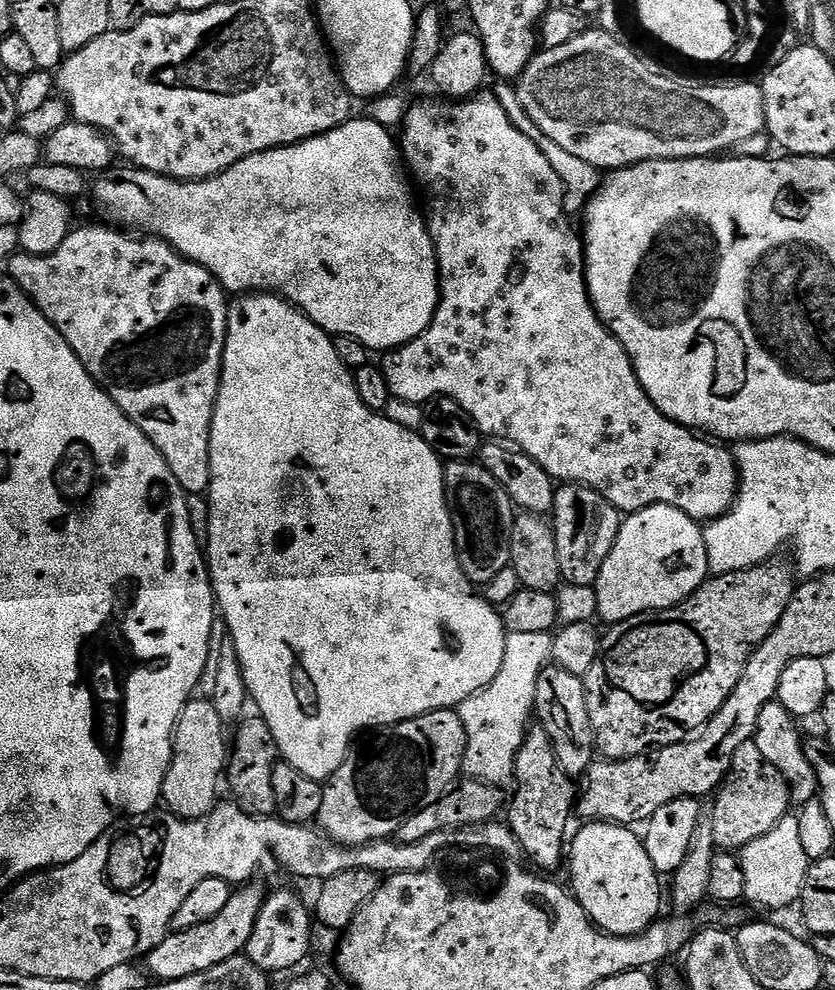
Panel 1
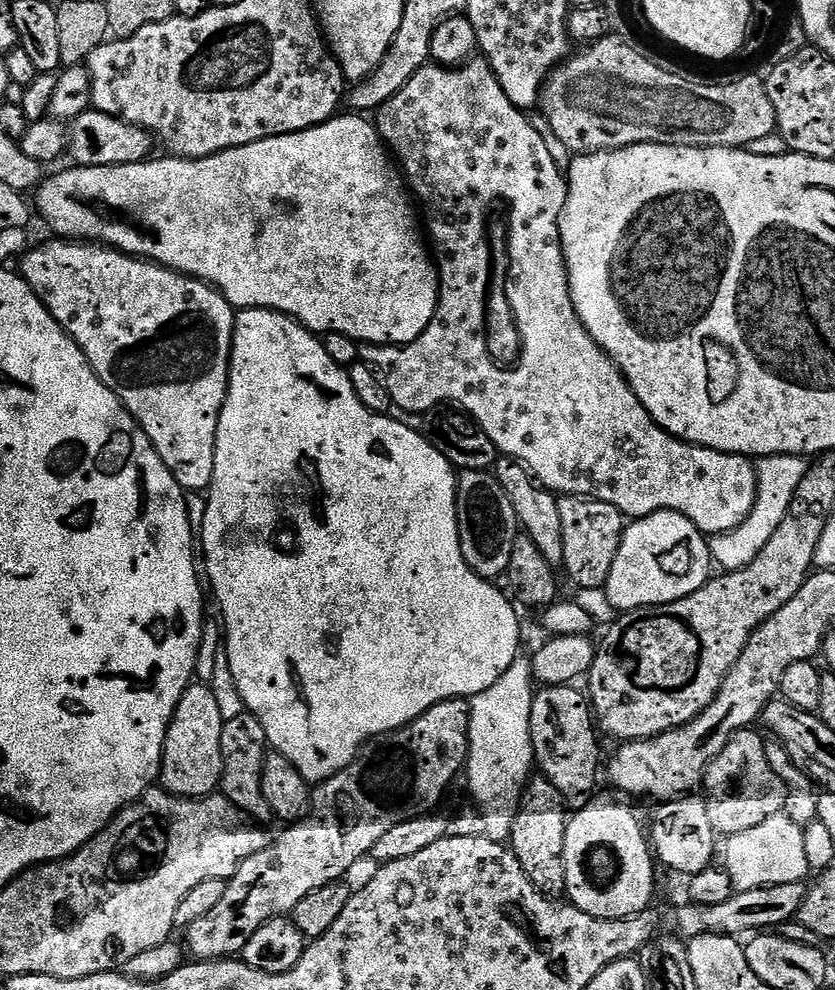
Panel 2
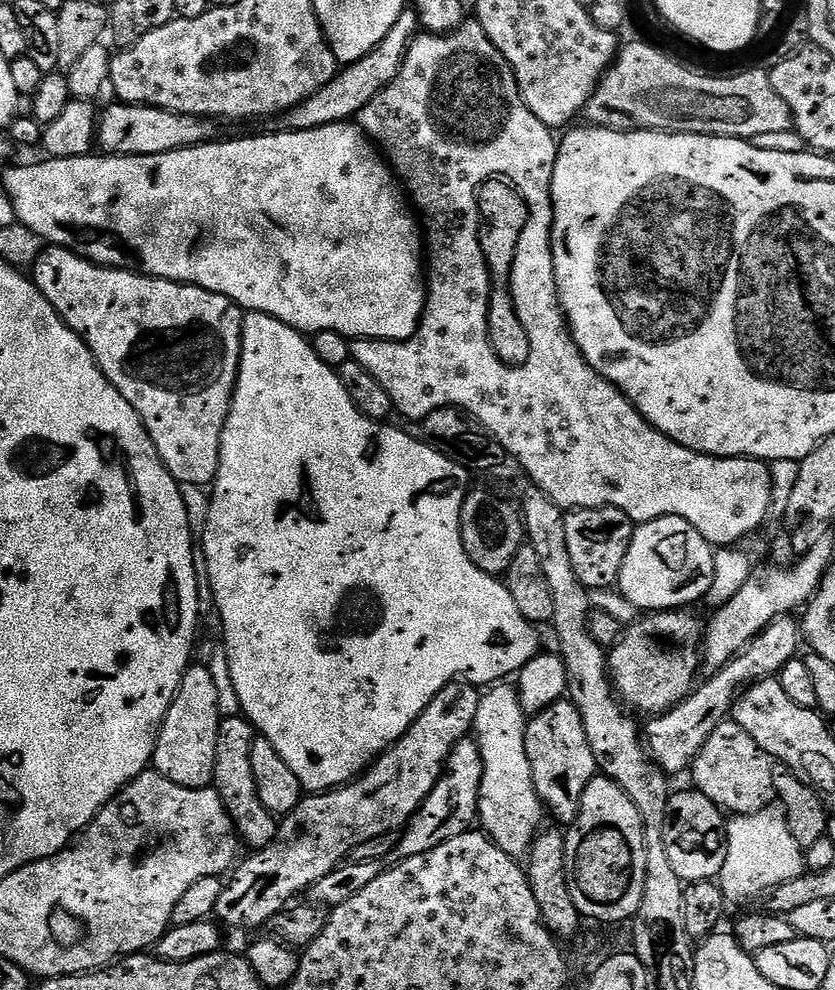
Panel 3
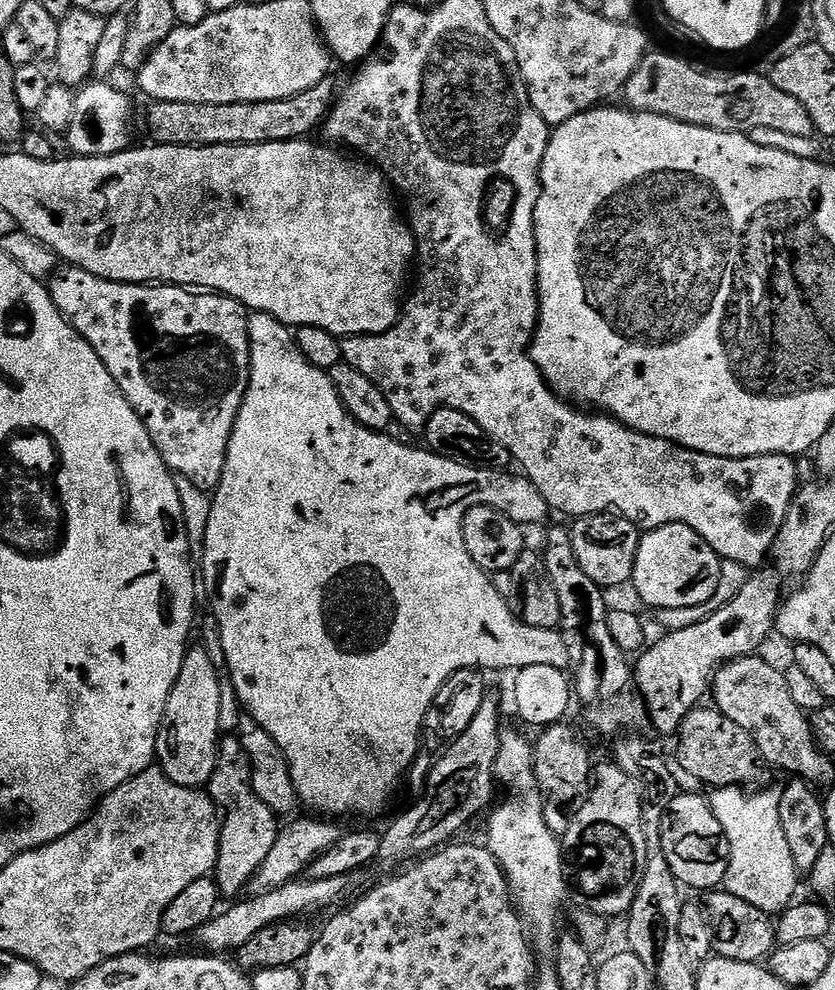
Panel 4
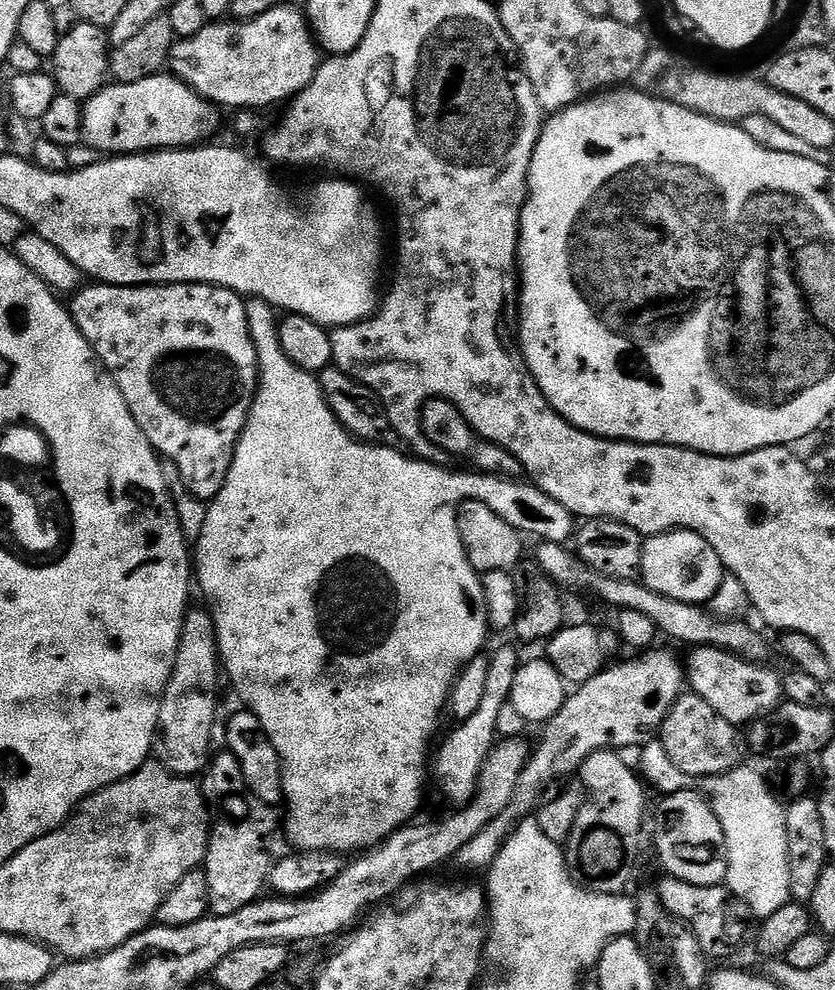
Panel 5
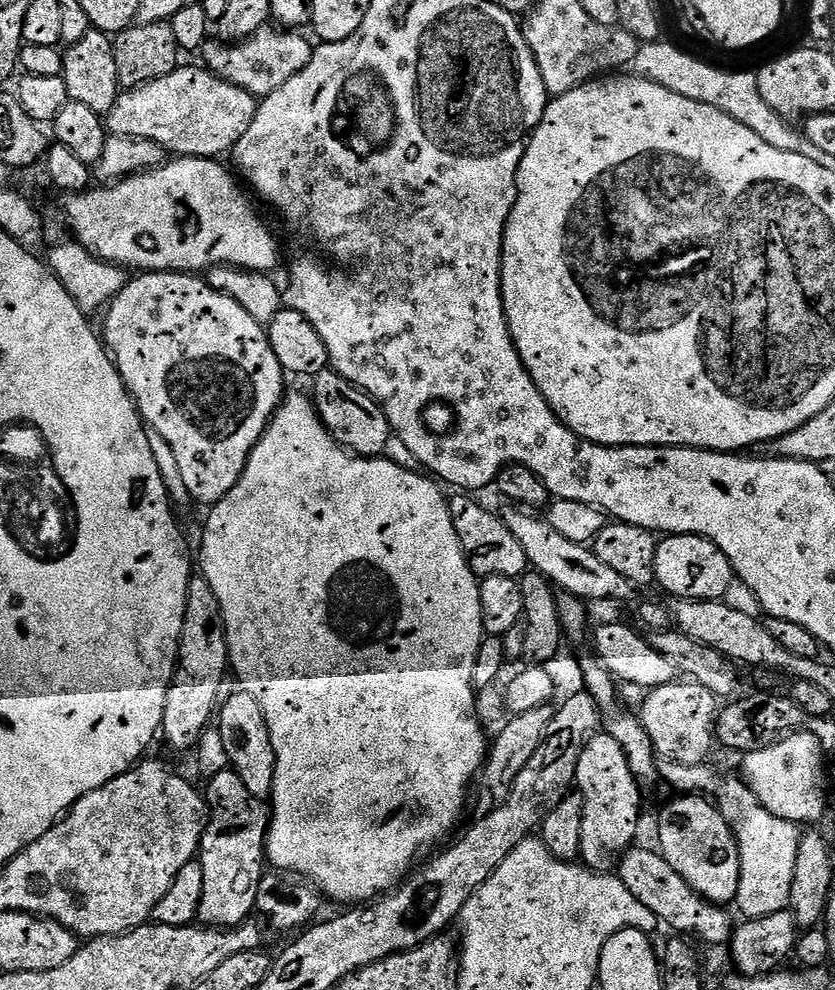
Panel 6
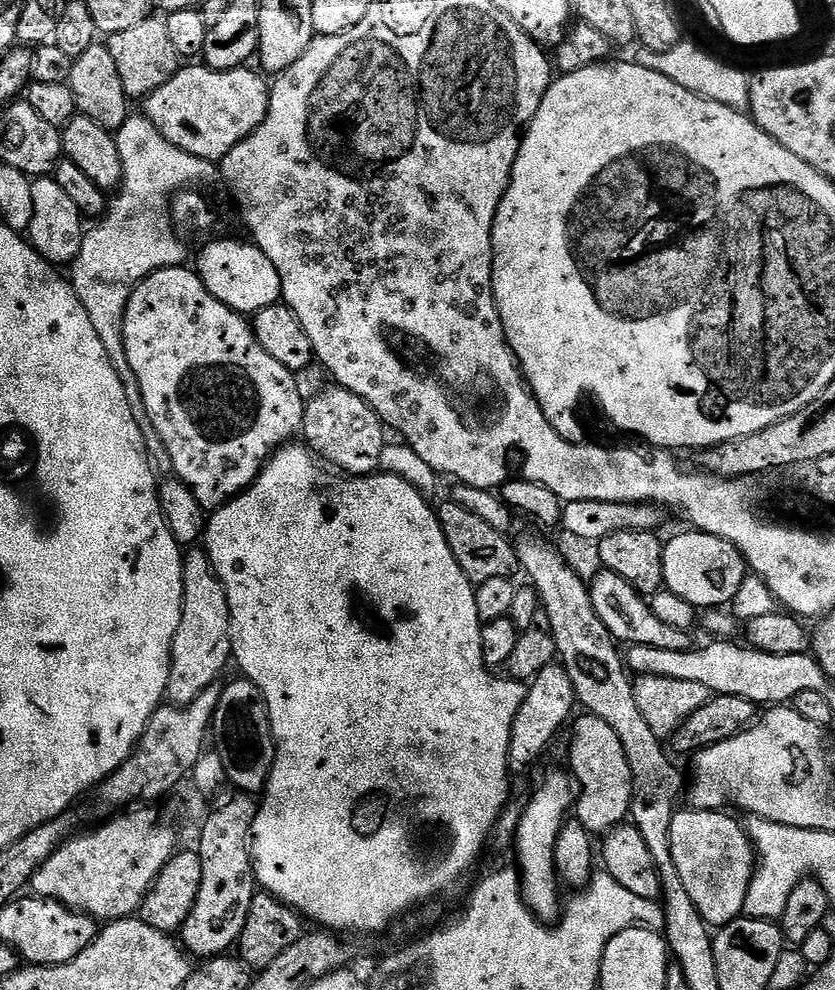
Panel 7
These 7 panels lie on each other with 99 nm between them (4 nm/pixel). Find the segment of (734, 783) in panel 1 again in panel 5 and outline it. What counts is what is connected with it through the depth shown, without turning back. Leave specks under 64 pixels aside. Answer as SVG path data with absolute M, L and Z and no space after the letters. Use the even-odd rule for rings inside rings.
M695 694L681 695L660 728L658 738L664 743L666 754L682 774L691 776L720 776L732 768L741 767L744 744L737 725L726 722L710 702Z

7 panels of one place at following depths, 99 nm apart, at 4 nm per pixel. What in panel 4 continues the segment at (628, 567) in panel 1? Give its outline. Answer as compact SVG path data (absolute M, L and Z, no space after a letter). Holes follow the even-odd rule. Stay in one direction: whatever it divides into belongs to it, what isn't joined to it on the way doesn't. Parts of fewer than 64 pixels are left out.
M667 524L641 535L630 584L636 587L641 602L652 608L693 608L718 590L721 563L720 555L690 526Z

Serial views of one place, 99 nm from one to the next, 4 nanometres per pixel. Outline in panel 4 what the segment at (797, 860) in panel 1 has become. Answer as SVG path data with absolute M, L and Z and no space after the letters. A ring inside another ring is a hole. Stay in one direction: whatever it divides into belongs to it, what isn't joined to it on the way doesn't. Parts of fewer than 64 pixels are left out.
M740 786L714 788L707 793L706 799L712 808L714 818L722 822L722 830L730 846L726 891L742 898L742 902L750 902L750 906L758 906L758 910L779 914L790 903L790 861L786 834L778 818L780 792L772 788L766 789L765 792L756 791L760 790L745 790Z

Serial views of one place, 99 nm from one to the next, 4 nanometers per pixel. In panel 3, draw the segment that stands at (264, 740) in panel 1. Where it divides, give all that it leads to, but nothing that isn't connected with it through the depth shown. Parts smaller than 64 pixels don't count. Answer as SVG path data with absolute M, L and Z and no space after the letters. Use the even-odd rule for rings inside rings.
M243 715L221 719L212 784L230 814L237 837L243 843L245 840L250 846L249 849L259 850L265 848L276 837L278 820L270 810L266 810L266 806L262 806L262 798L258 798L258 790L254 786L254 769L250 767L253 739L252 723L245 720Z

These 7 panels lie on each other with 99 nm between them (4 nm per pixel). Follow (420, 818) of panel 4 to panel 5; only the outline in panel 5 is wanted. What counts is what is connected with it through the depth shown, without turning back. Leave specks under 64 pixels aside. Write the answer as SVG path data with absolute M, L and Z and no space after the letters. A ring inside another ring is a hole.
M500 648L496 653L491 653L490 656L490 675L486 681L486 695L482 698L482 703L478 705L478 711L470 714L468 720L463 721L452 733L448 736L448 745L440 752L440 761L435 761L434 776L436 772L436 788L452 803L453 809L464 808L471 802L476 793L476 783L480 777L482 766L486 762L486 758L492 753L492 745L497 743L498 735L496 736L496 727L500 724L500 715L509 707L511 698L511 690L514 688L515 675L518 674L522 665L522 657L512 648Z

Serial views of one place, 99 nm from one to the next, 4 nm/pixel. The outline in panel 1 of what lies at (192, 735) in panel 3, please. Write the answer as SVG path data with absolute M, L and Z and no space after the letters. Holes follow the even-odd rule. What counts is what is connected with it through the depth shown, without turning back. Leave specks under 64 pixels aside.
M193 698L189 700L176 723L176 732L172 736L172 765L166 770L166 778L162 782L160 791L163 807L167 811L182 817L183 820L193 820L205 816L211 808L216 807L218 803L216 791L219 790L220 784L222 788L222 777L226 772L230 751L226 736L224 740L224 730L226 730L226 724L218 716L211 699Z

